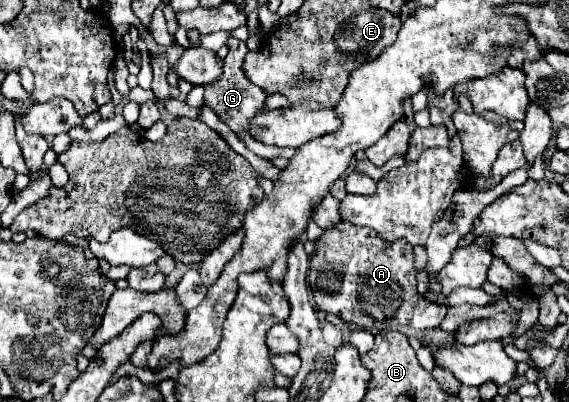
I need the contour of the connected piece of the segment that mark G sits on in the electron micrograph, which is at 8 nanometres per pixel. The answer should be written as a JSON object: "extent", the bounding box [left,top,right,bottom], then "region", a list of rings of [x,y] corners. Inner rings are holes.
{"extent":[203,38,267,134],"region":[[[229,38],[227,44],[229,44],[229,54],[225,56],[223,76],[219,76],[219,80],[203,86],[205,88],[205,106],[209,106],[219,116],[219,120],[225,122],[235,134],[241,130],[251,134],[251,118],[265,110],[267,92],[263,88],[257,88],[243,72],[243,58],[249,52],[247,44],[237,38]]]}

